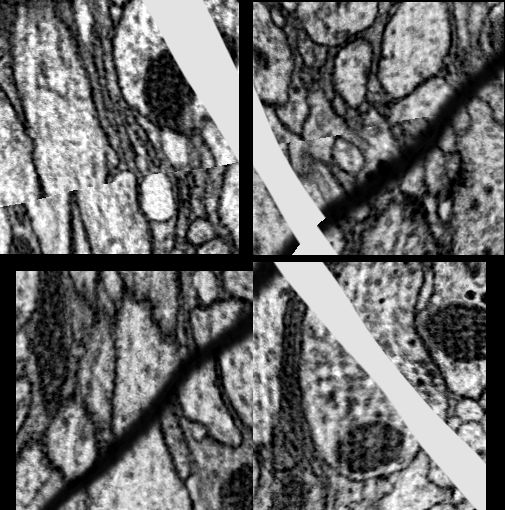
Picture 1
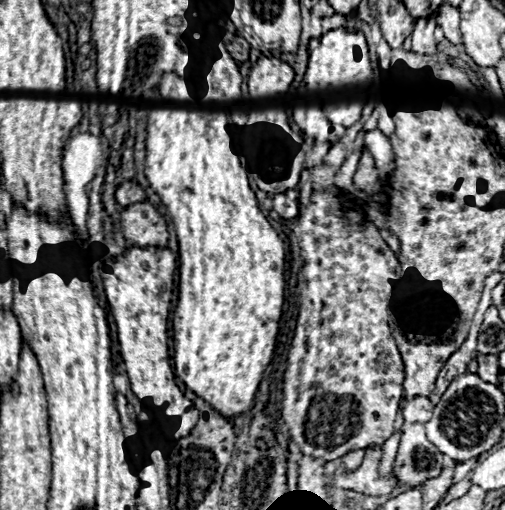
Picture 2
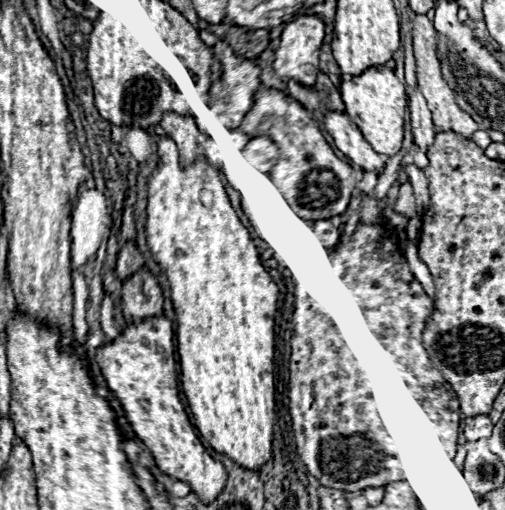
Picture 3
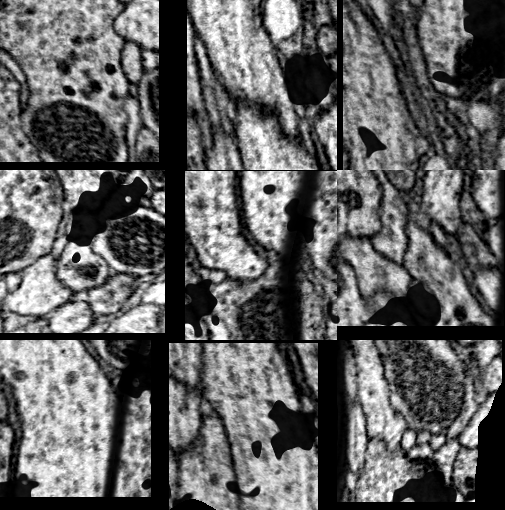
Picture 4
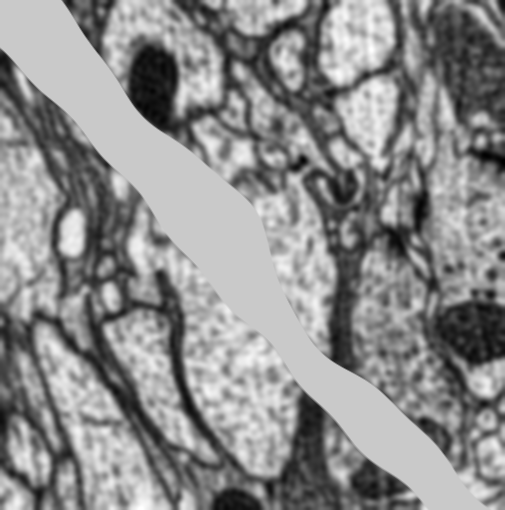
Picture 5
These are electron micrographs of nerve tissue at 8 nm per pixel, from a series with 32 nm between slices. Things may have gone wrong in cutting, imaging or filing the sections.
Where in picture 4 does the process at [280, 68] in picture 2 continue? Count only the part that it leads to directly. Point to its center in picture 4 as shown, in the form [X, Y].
[440, 198]

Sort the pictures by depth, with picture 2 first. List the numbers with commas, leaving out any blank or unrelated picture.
2, 3, 4, 1, 5

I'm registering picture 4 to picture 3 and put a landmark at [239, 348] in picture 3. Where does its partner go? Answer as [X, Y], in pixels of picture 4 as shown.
[86, 468]

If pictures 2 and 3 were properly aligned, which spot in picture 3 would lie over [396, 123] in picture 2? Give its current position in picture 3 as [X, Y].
[430, 157]

